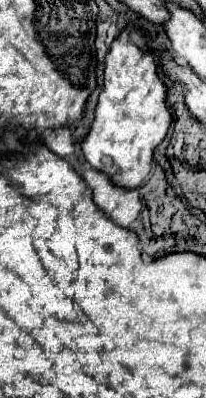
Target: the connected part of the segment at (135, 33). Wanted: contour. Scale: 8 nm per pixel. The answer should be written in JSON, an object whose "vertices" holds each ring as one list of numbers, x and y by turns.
{"vertices":[[128,26,110,44,96,116,82,142,84,158,92,168,104,172,116,186,138,188,150,174,152,152,164,140,170,124,172,114,166,104,166,86,158,78,156,56,148,46,146,30]]}

